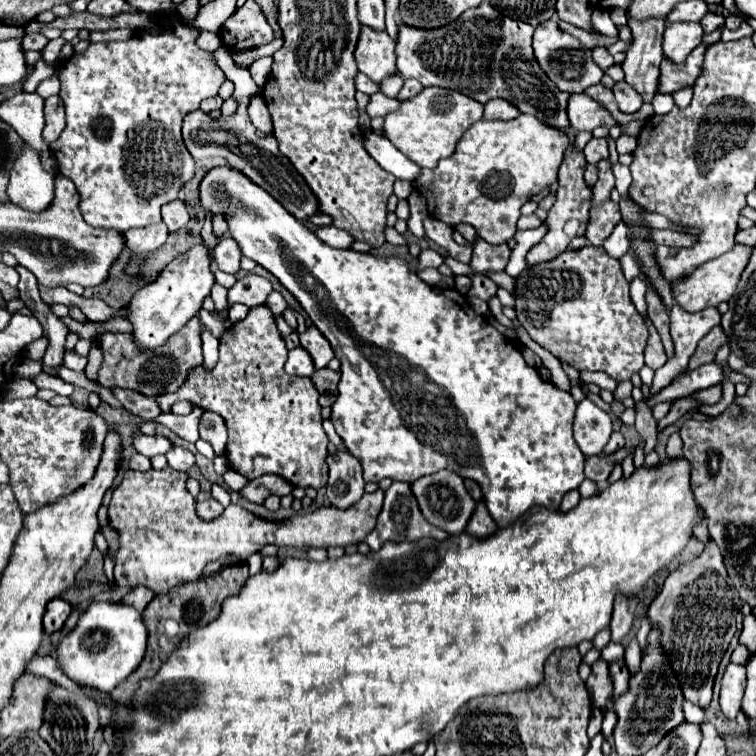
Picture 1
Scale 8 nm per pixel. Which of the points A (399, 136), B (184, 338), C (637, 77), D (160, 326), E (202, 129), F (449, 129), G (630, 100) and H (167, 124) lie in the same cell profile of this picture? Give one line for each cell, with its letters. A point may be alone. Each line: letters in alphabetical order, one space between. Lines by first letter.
A F
B
C
D
E
G
H

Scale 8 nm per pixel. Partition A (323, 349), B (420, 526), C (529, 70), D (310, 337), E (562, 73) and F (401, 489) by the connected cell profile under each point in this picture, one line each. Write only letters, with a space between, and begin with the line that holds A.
A D
B F
C
E

